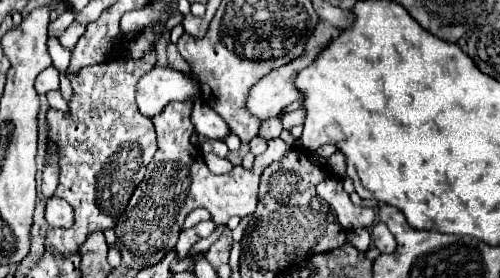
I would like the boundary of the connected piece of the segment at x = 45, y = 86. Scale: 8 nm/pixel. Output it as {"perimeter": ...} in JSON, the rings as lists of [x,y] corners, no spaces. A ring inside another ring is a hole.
{"perimeter":[[[50,65],[50,69],[44,69],[38,77],[36,77],[36,91],[40,95],[52,91],[52,89],[60,89],[60,71]]]}

